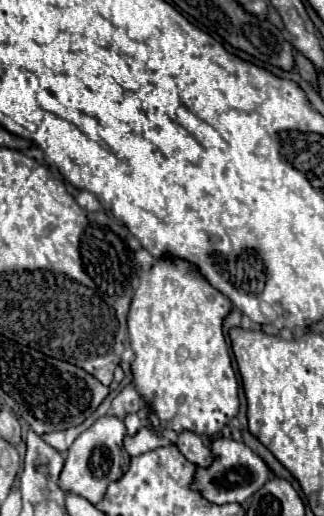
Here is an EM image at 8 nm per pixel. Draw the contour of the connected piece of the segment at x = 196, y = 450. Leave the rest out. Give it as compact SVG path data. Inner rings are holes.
M183 431L179 433L175 445L179 447L179 451L195 465L199 467L207 467L211 465L213 461L213 453L211 453L211 447L209 447L209 441L205 437L199 437L191 431Z

